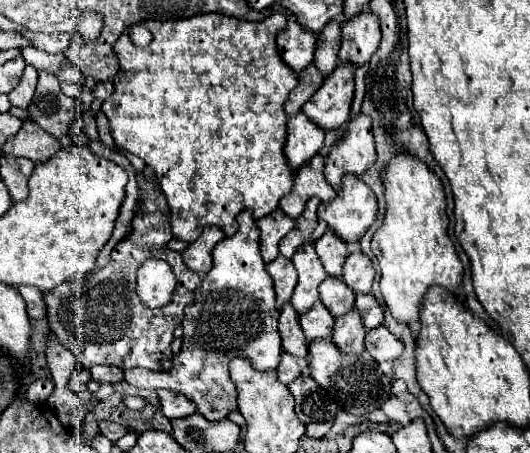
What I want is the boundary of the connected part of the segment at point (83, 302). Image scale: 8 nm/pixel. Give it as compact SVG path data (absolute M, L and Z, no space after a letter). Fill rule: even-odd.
M152 180L140 184L140 198L144 198L146 202L134 208L136 214L132 218L132 230L124 240L116 244L110 262L96 274L60 284L58 288L54 288L54 292L50 292L50 296L44 296L50 330L56 334L60 344L64 344L78 358L78 364L84 368L106 364L118 366L122 370L134 366L158 370L158 362L162 358L172 358L172 332L182 322L184 306L192 302L194 290L200 284L200 276L184 266L182 256L166 248L166 242L172 238L170 210L166 204L166 196L158 188L158 184L154 184ZM146 258L162 258L168 264L180 264L180 278L174 290L174 300L158 310L144 308L136 294L128 290L134 288L136 268Z

